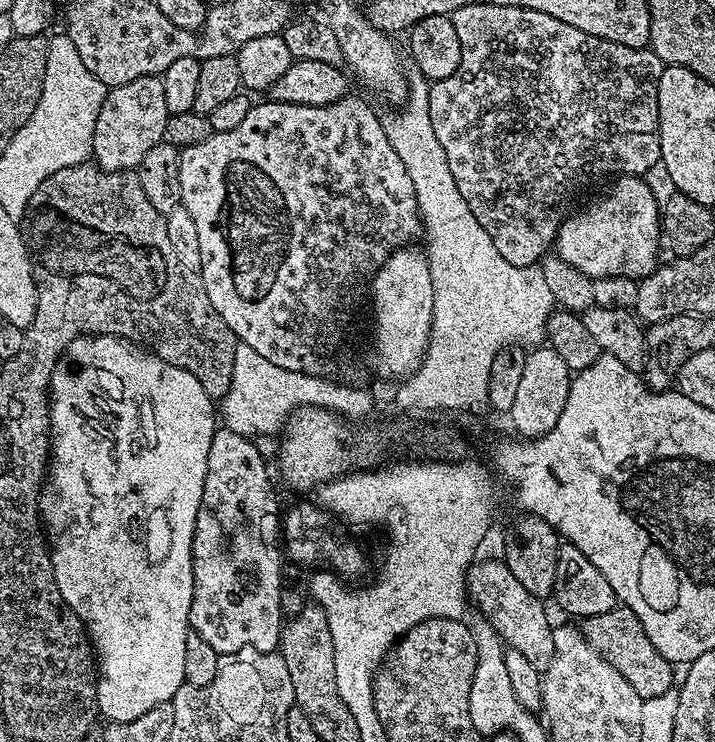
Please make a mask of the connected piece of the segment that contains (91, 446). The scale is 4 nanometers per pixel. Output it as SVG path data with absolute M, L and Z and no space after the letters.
M77 336L70 342L70 346L64 351L64 355L56 363L55 370L52 371L52 383L50 385L50 407L48 409L48 422L50 425L50 467L46 473L47 483L49 486L40 489L40 519L42 527L46 533L48 547L52 554L52 569L54 570L54 582L58 586L58 594L74 610L74 614L80 616L80 621L84 623L84 630L88 633L89 640L92 641L95 659L98 661L98 679L96 682L96 707L101 717L105 716L105 721L113 724L122 722L132 722L134 718L142 718L146 710L152 710L154 706L166 704L171 701L172 696L184 685L184 671L186 670L186 638L190 631L188 615L190 614L190 602L194 594L194 574L192 573L192 539L194 538L194 526L198 518L198 510L202 502L202 490L206 480L206 462L210 454L210 442L214 438L218 427L218 416L214 411L214 400L202 390L202 382L190 374L190 370L182 370L170 362L160 360L153 352L145 351L139 344L134 344L130 340L121 340L119 336Z

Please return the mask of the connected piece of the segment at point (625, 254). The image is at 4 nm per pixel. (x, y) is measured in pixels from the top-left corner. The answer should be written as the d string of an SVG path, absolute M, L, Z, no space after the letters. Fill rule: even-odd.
M621 176L605 196L581 212L565 216L556 235L555 255L592 280L625 276L639 282L650 275L658 267L656 255L660 248L662 252L661 205L658 200L656 204L656 196L646 181L639 176Z

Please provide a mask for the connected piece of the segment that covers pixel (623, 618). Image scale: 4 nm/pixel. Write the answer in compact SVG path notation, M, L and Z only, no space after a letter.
M617 606L614 610L606 610L606 614L583 617L582 631L588 645L602 658L606 658L606 662L610 662L610 666L614 666L614 670L618 670L618 674L622 674L622 678L626 678L626 682L630 682L630 686L634 686L644 700L657 698L674 688L674 665L662 658L658 650L654 650L654 642L650 642L634 610Z

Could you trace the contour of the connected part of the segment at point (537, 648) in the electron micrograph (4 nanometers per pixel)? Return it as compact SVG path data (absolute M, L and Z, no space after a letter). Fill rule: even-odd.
M477 559L466 573L466 596L471 607L473 604L472 608L489 620L507 647L519 650L540 673L548 669L550 658L554 658L554 624L548 621L545 601L532 596L530 590L518 582L503 559Z

